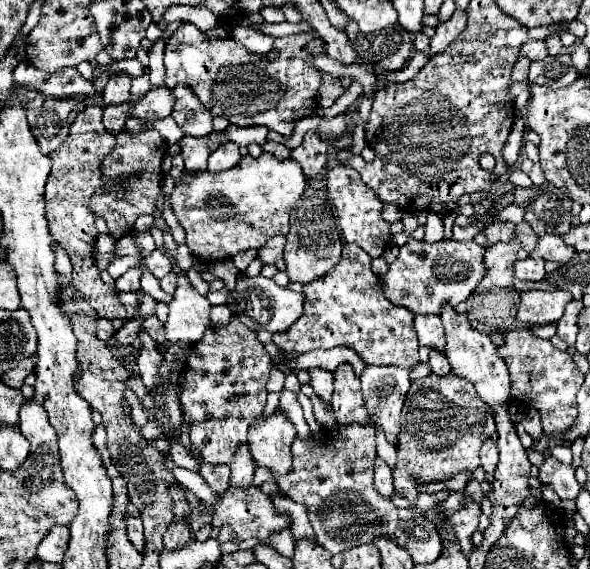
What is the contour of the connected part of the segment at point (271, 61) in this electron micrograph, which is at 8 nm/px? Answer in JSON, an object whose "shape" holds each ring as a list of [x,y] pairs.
{"shape":[[[184,22],[180,28],[166,40],[164,48],[164,66],[166,76],[164,84],[172,90],[176,84],[186,84],[194,90],[198,100],[214,114],[226,118],[234,126],[266,126],[270,130],[280,132],[284,138],[292,136],[294,126],[300,118],[316,116],[318,106],[318,88],[322,84],[324,72],[316,68],[314,54],[308,50],[308,42],[320,38],[316,32],[302,32],[292,34],[284,38],[274,40],[274,48],[268,54],[262,54],[260,58],[254,52],[248,52],[238,40],[234,38],[208,38],[204,32],[200,32],[194,24]]]}

